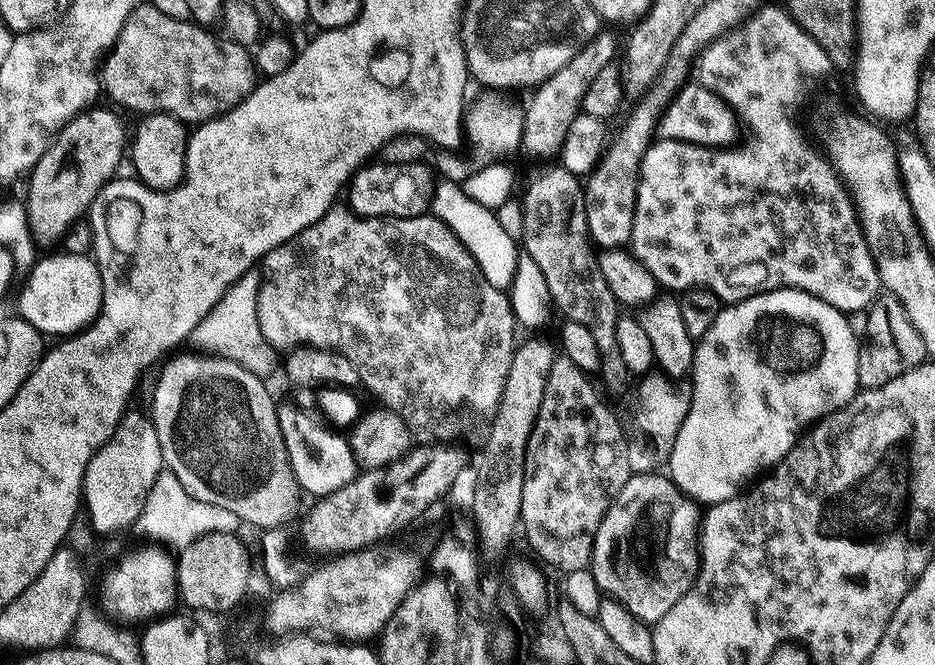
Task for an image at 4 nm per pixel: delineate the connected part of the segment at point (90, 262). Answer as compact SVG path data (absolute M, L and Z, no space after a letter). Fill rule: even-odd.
M61 251L41 260L37 259L18 298L17 313L28 320L43 335L66 338L79 333L96 319L103 300L102 280L93 257ZM50 292L59 294L60 302L54 302Z

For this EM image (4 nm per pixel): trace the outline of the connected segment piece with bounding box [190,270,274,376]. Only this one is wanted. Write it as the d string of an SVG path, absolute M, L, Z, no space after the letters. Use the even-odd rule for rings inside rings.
M254 270L241 275L227 291L230 316L222 319L215 313L209 313L201 320L199 326L193 329L190 340L198 347L195 349L221 356L225 360L238 361L256 375L265 376L274 368L274 356L270 352L272 350L268 349L261 333L260 320L257 318L260 281L259 273Z

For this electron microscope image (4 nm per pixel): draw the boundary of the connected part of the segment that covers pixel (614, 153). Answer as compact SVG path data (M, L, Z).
M642 106L644 112L638 112L638 116L627 115L625 124L621 128L618 137L607 145L600 165L595 169L596 178L586 184L587 194L585 200L590 203L590 218L585 222L586 228L594 228L593 234L598 236L595 245L602 240L603 249L618 248L618 240L631 239L633 228L633 216L630 208L636 208L636 187L639 184L639 163L644 156L652 140L647 138L648 120L646 118L646 106Z

